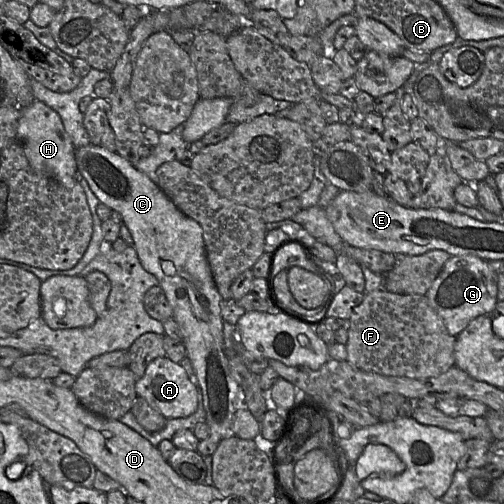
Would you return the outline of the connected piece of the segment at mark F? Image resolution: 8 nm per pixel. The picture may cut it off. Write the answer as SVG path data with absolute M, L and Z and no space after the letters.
M377 289L370 293L366 293L363 302L353 309L352 315L348 320L348 333L349 338L346 343L347 348L347 361L365 371L371 371L373 373L387 375L387 376L399 376L408 378L430 378L436 377L455 365L455 342L456 337L451 336L439 317L437 312L431 306L427 295L419 294L397 294L386 289Z

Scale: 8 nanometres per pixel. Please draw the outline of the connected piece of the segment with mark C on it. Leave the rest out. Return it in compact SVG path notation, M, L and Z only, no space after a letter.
M93 144L75 149L77 172L82 176L100 202L116 211L122 217L123 224L129 229L142 267L158 280L173 310L183 336L183 343L200 385L205 422L210 428L210 436L227 437L231 430L236 412L236 398L239 385L229 370L225 355L224 321L221 316L223 301L207 261L203 230L198 222L184 215L163 193L156 183L139 172L128 160L117 152L111 152Z

